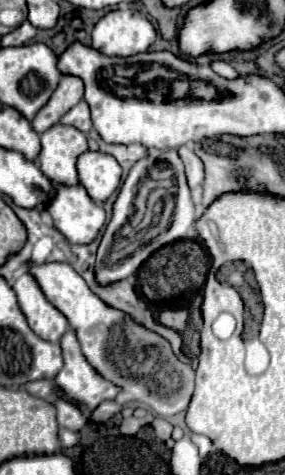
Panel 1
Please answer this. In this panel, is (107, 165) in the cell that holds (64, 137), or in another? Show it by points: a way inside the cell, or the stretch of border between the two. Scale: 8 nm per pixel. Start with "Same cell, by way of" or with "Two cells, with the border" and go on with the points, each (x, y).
Two cells, with the border (80, 185), (78, 170), (76, 167), (77, 160), (81, 157), (81, 154), (84, 154), (85, 152), (88, 152), (90, 150)

